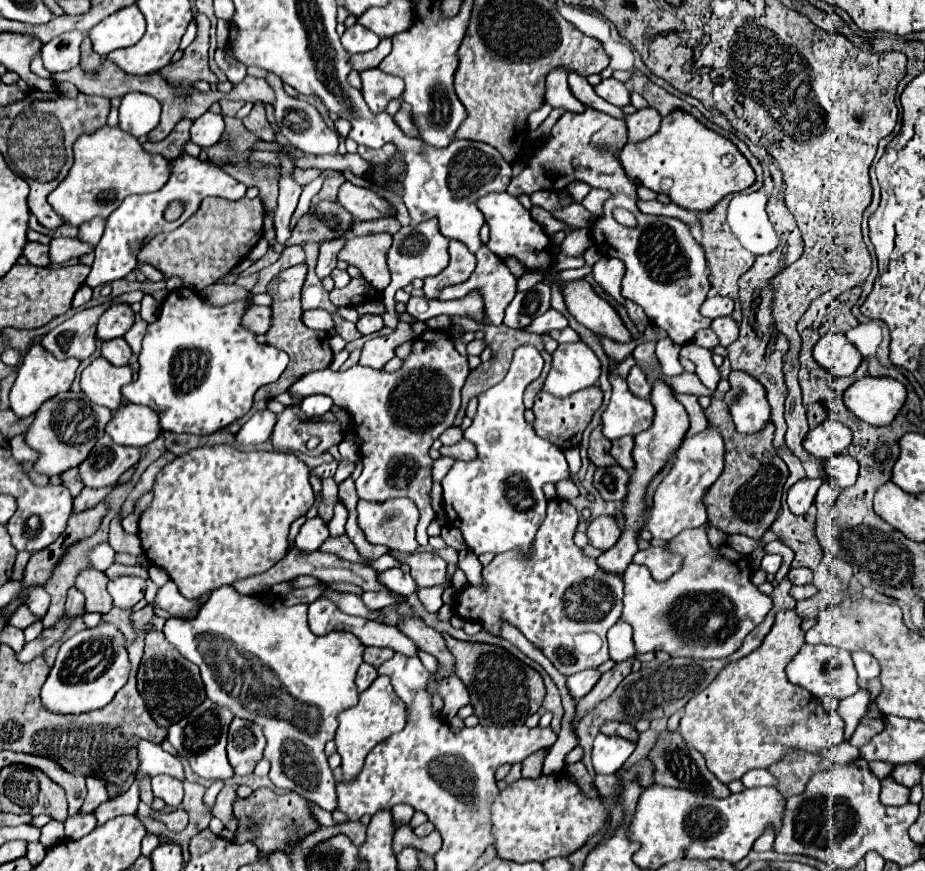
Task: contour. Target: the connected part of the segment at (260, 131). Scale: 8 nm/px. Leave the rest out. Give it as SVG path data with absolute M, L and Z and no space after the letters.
M262 102L254 104L252 116L248 116L248 130L256 134L260 140L274 140L274 132L266 120L266 110Z

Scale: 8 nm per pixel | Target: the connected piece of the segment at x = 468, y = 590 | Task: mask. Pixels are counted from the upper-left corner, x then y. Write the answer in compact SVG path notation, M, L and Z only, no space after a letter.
M554 498L548 502L548 514L538 530L538 540L534 542L534 556L530 560L518 560L514 552L498 554L494 560L482 568L482 586L468 584L454 598L454 612L464 618L478 622L488 634L500 636L500 624L508 622L518 628L564 676L572 676L574 672L586 668L598 668L602 662L610 658L606 632L622 614L622 574L610 574L598 568L594 558L582 554L582 550L574 544L574 534L578 528L578 512L576 508L562 498Z

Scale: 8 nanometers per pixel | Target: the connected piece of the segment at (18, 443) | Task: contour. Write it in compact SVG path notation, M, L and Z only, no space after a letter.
M14 436L12 440L10 440L10 448L12 448L12 456L18 460L18 462L36 462L38 460L38 452L34 452L28 444L26 444L26 440L24 440L24 436Z

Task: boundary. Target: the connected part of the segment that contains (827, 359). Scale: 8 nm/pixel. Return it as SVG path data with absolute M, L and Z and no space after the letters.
M828 332L814 346L814 360L830 370L834 376L850 376L858 370L864 358L844 334Z

